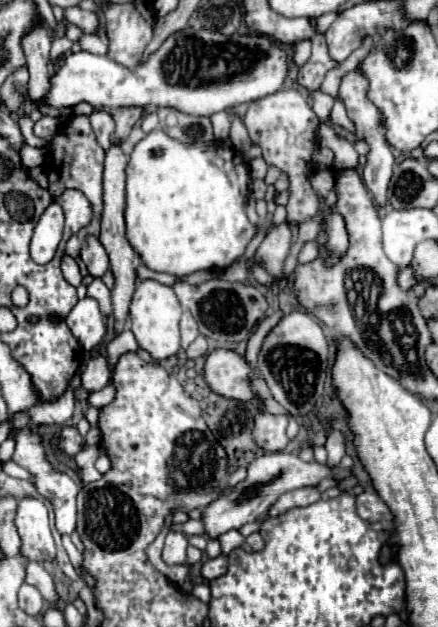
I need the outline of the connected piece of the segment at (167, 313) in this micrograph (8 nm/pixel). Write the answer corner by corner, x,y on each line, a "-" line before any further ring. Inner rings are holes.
140,280
136,284
132,304
130,304
130,320
132,320
132,332
136,336
136,342
140,348
150,352
150,356
156,362
162,362
170,356
176,356
180,350
180,332
178,332
178,322
180,322
180,302
174,296
174,290
170,286
164,286
156,280

